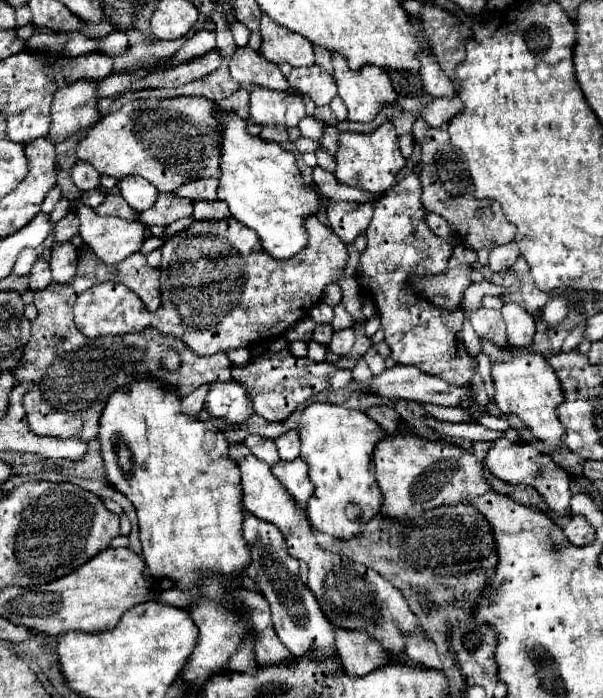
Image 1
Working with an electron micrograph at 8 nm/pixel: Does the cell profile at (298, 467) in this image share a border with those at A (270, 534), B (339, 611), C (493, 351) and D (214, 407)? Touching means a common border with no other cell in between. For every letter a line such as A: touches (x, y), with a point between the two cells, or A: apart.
A: apart
B: touches (286, 489)
C: apart
D: apart

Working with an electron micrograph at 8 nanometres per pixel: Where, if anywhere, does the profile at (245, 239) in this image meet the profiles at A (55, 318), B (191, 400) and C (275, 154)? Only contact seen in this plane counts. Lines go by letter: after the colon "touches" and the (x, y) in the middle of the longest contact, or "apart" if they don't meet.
A: touches (185, 344)
B: apart
C: touches (261, 242)

